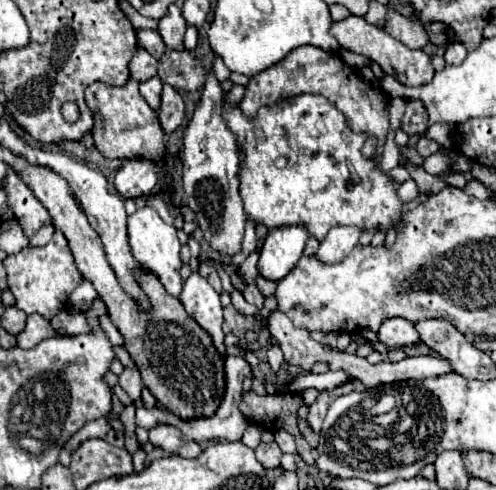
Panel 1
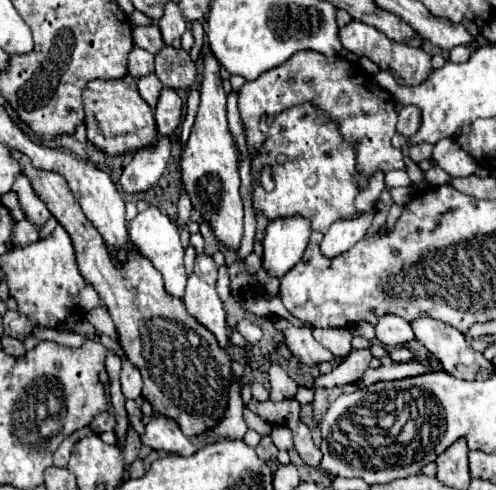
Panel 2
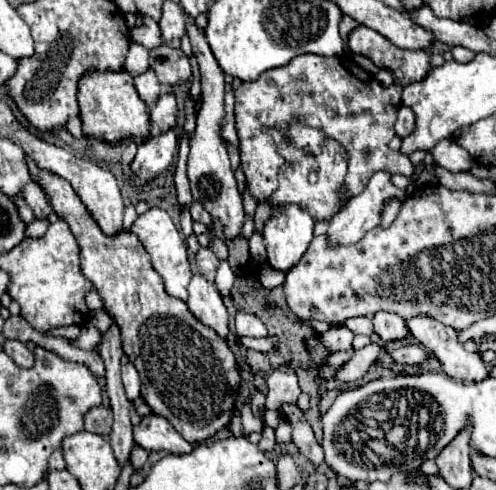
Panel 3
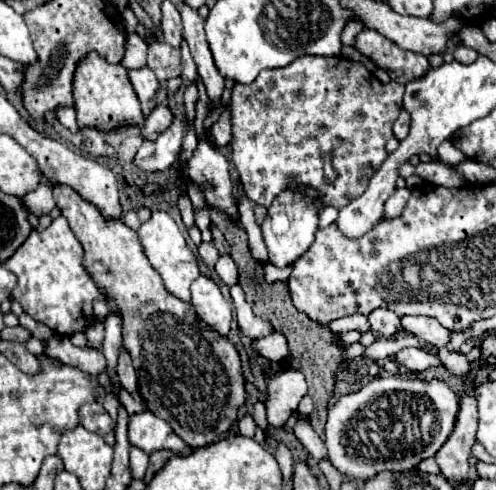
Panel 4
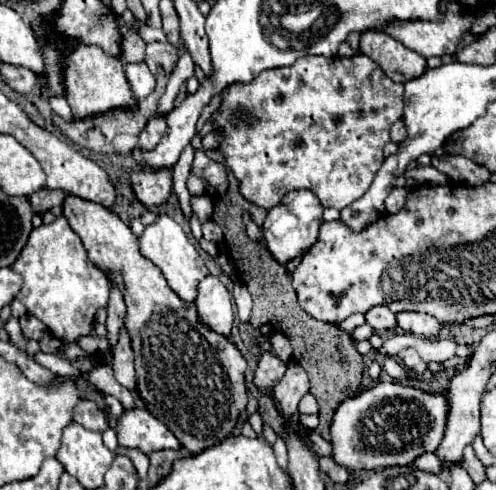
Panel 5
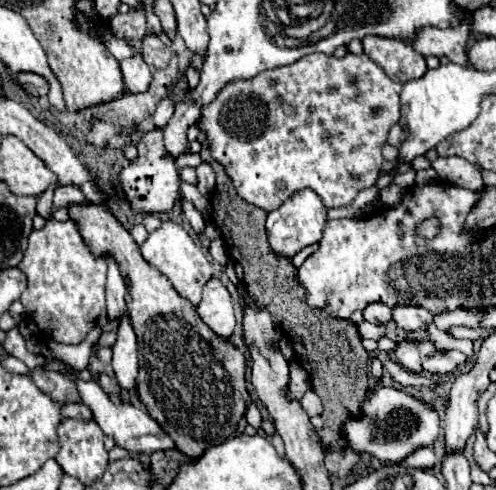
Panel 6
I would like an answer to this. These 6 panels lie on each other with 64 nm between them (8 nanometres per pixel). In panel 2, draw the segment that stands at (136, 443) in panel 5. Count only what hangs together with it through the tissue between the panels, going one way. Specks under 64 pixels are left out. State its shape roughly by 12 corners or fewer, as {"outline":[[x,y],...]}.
{"outline":[[160,414],[146,424],[142,444],[192,456],[198,444]]}

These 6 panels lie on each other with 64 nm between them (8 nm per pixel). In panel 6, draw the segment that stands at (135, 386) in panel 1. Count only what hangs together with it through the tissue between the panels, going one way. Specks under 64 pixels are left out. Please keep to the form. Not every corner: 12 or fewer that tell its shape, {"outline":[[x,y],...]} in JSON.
{"outline":[[128,316],[118,326],[112,368],[132,390],[138,374],[136,336]]}

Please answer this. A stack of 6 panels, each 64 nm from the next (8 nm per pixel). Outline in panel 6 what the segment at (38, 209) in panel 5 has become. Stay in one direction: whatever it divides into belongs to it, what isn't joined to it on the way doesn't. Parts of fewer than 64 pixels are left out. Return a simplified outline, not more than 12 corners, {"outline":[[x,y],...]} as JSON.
{"outline":[[60,186],[54,192],[54,206],[70,202],[84,204],[84,194],[76,186]]}

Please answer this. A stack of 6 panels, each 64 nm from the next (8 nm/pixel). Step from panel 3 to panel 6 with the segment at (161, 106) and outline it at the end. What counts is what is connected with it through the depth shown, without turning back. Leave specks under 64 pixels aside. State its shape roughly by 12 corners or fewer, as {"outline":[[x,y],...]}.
{"outline":[[148,130],[120,184],[134,212],[182,198],[162,130]]}

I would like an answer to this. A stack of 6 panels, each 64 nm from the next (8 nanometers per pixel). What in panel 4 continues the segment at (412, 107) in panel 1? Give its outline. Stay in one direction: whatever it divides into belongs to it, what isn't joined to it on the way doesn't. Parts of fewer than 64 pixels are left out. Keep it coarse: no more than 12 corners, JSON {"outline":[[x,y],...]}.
{"outline":[[402,110],[394,122],[394,136],[404,140],[410,130],[410,116]]}

